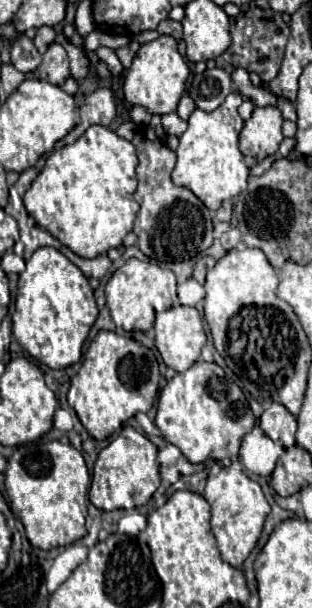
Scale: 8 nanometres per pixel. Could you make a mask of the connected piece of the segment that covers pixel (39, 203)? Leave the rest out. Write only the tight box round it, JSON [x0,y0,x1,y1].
[23,124,139,258]

